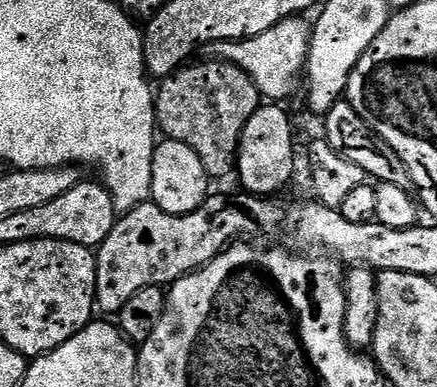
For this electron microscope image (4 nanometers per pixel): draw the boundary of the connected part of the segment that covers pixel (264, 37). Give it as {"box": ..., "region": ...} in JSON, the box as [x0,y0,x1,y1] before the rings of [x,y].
{"box":[204,17,311,101],"region":[[[295,17],[280,21],[268,33],[260,33],[260,37],[251,39],[239,39],[233,43],[209,43],[204,48],[207,56],[224,63],[234,63],[258,86],[259,96],[268,98],[270,101],[286,101],[294,91],[299,77],[303,74],[306,65],[306,54],[309,52],[311,36],[311,24],[305,23],[305,18]]]}

